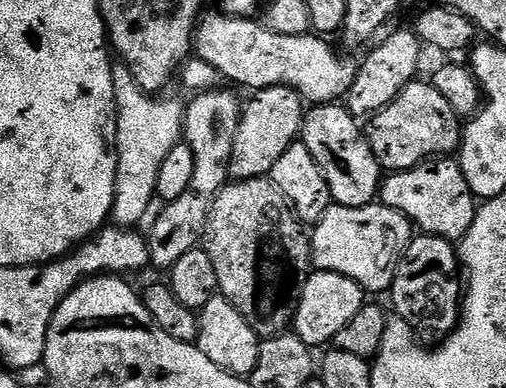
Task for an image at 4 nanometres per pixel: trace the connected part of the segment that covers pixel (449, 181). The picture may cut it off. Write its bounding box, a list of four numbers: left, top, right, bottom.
[378,158,478,242]

